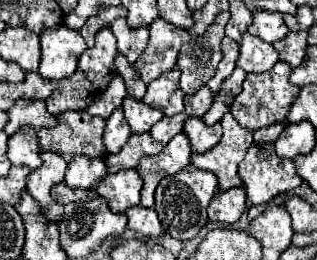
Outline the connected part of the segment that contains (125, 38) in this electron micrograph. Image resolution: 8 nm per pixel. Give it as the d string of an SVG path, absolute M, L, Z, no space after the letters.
M114 19L110 23L110 29L114 33L114 37L118 39L118 51L130 61L134 63L146 49L148 45L148 29L146 27L138 27L138 29L130 29L126 19Z

